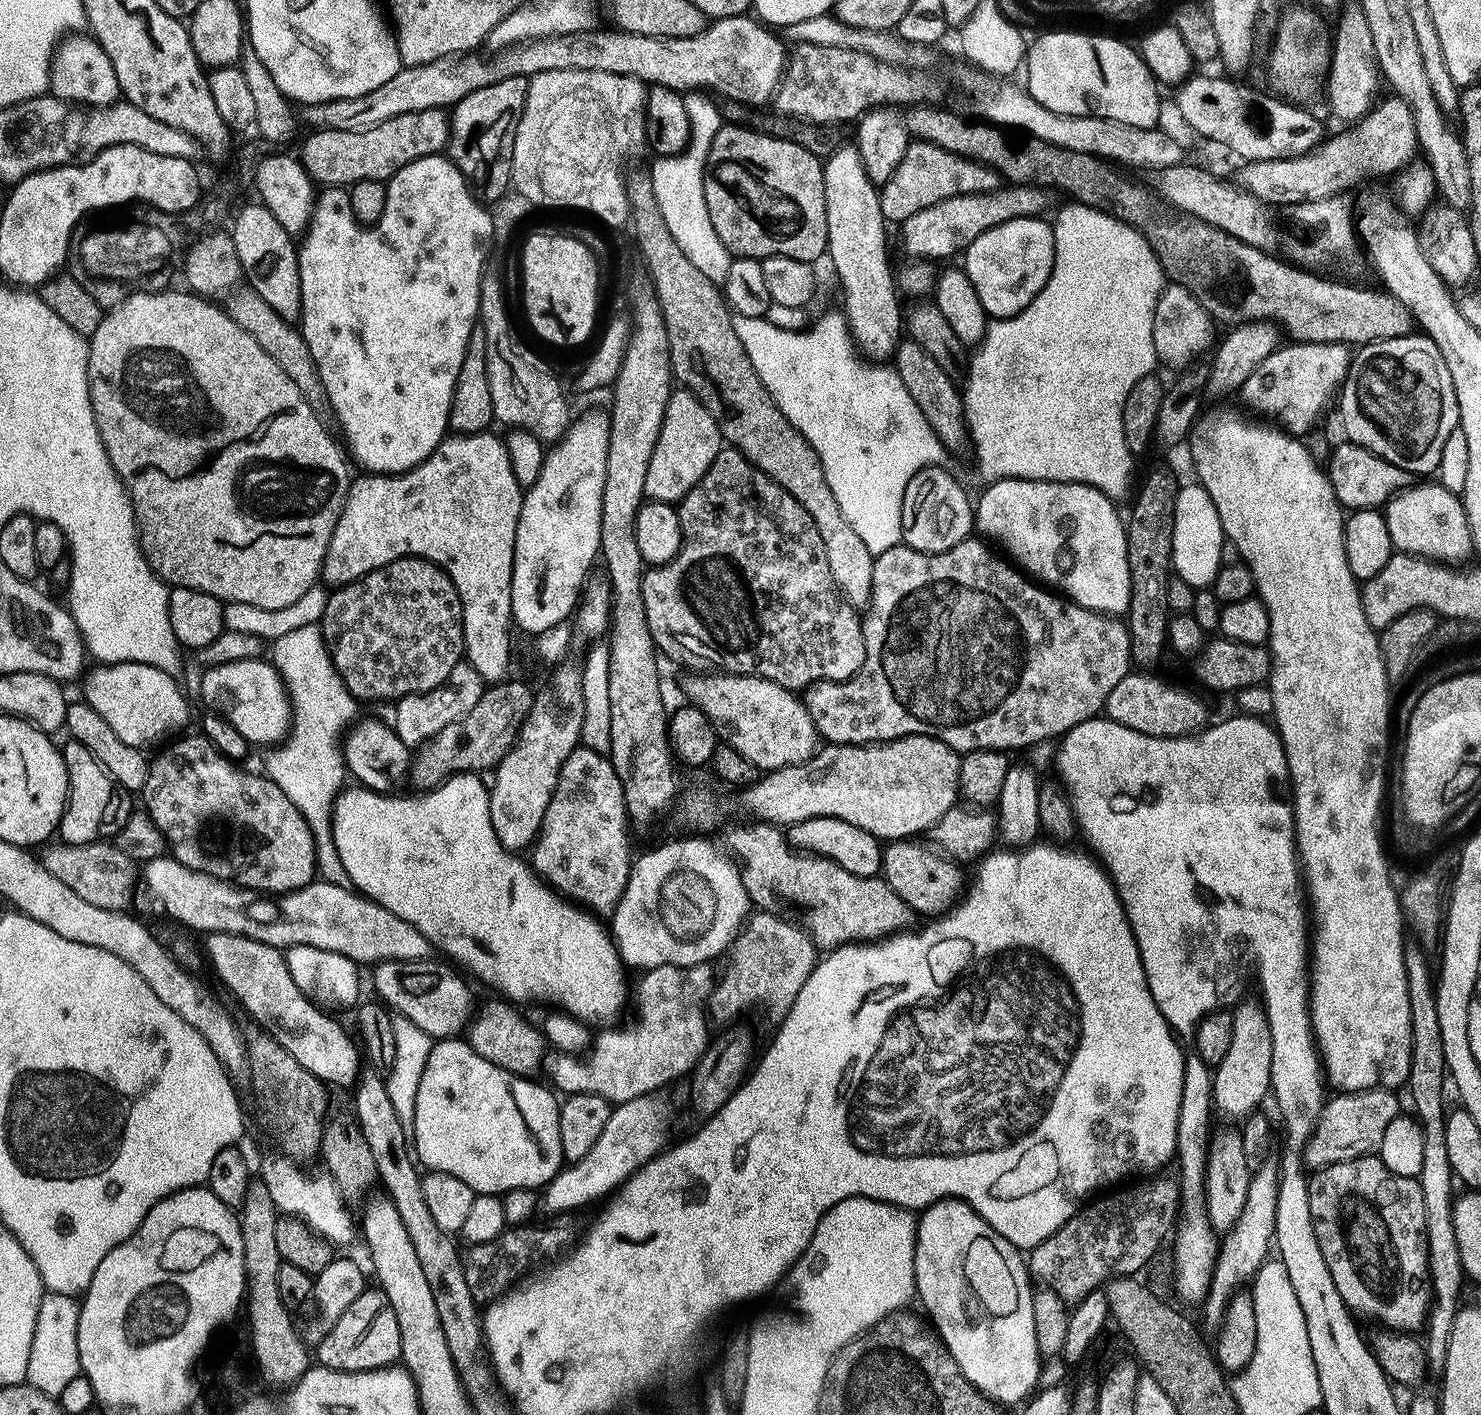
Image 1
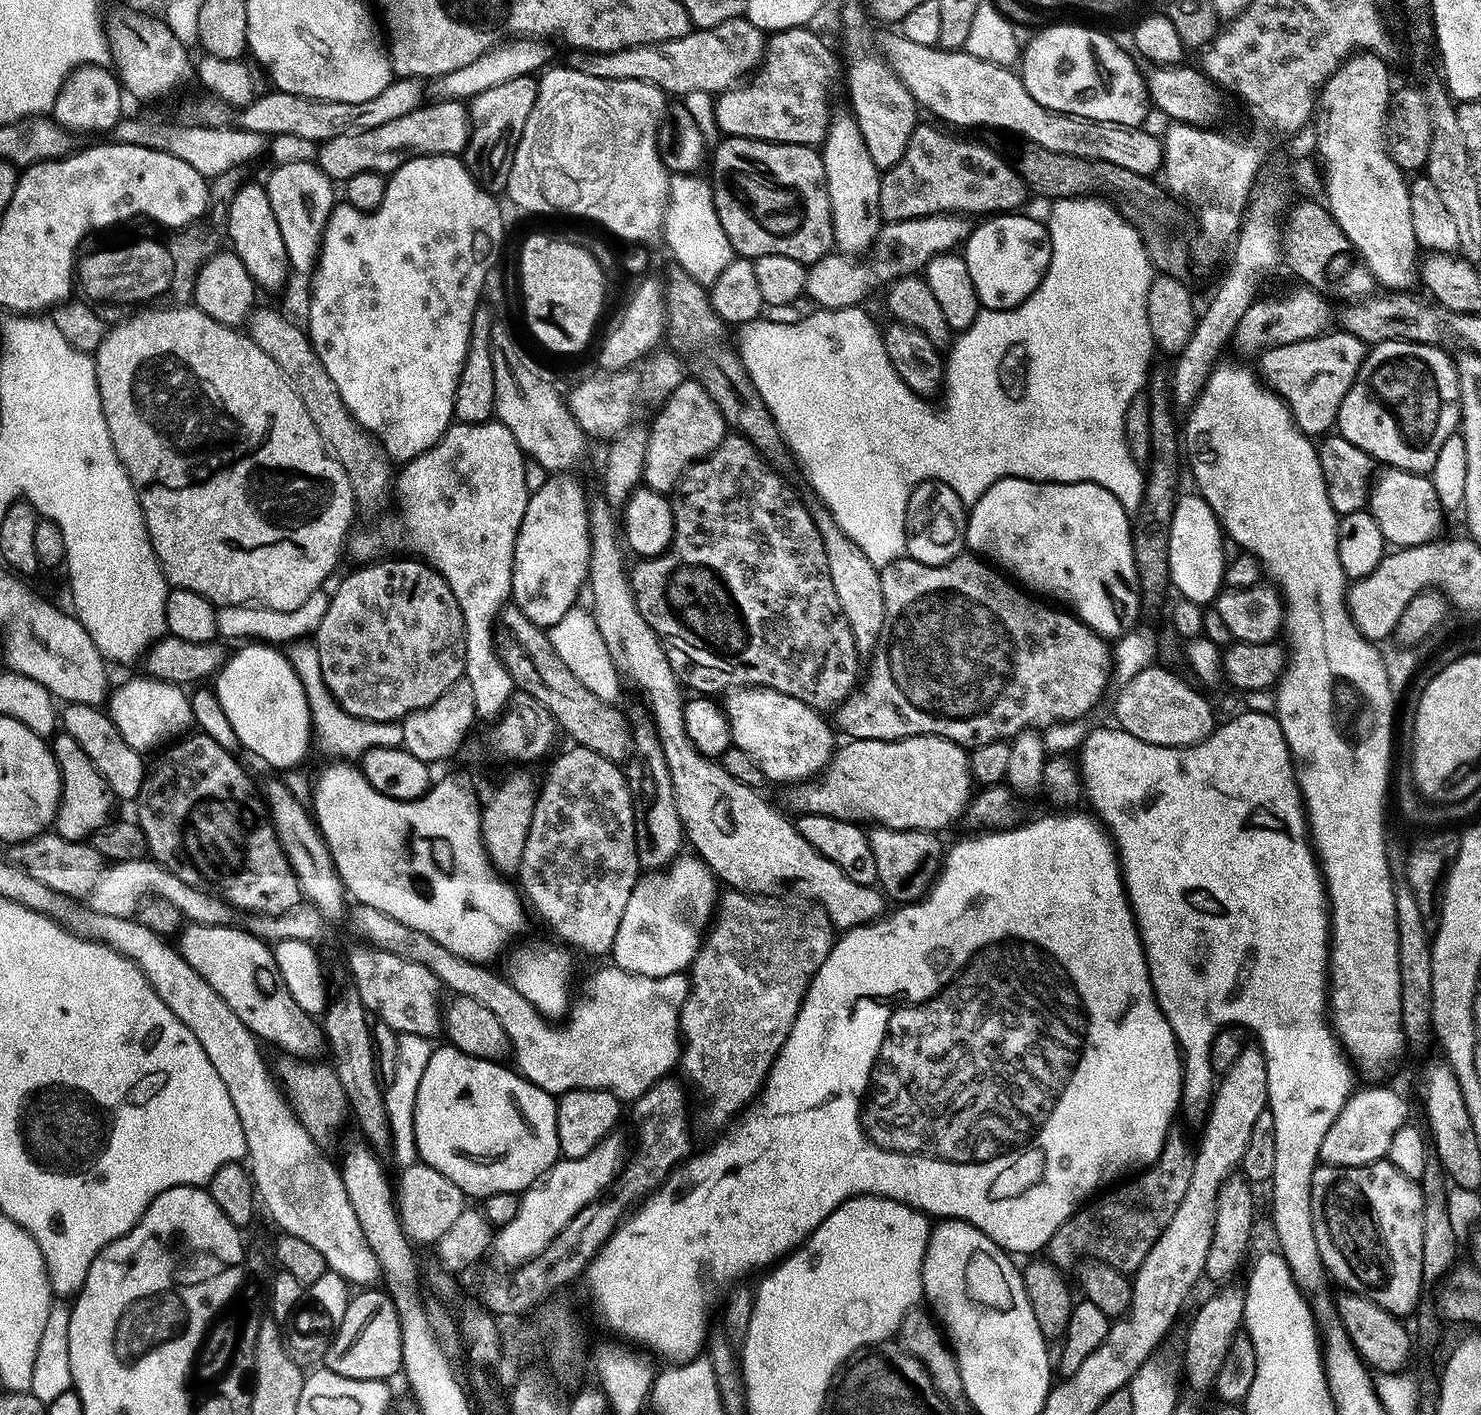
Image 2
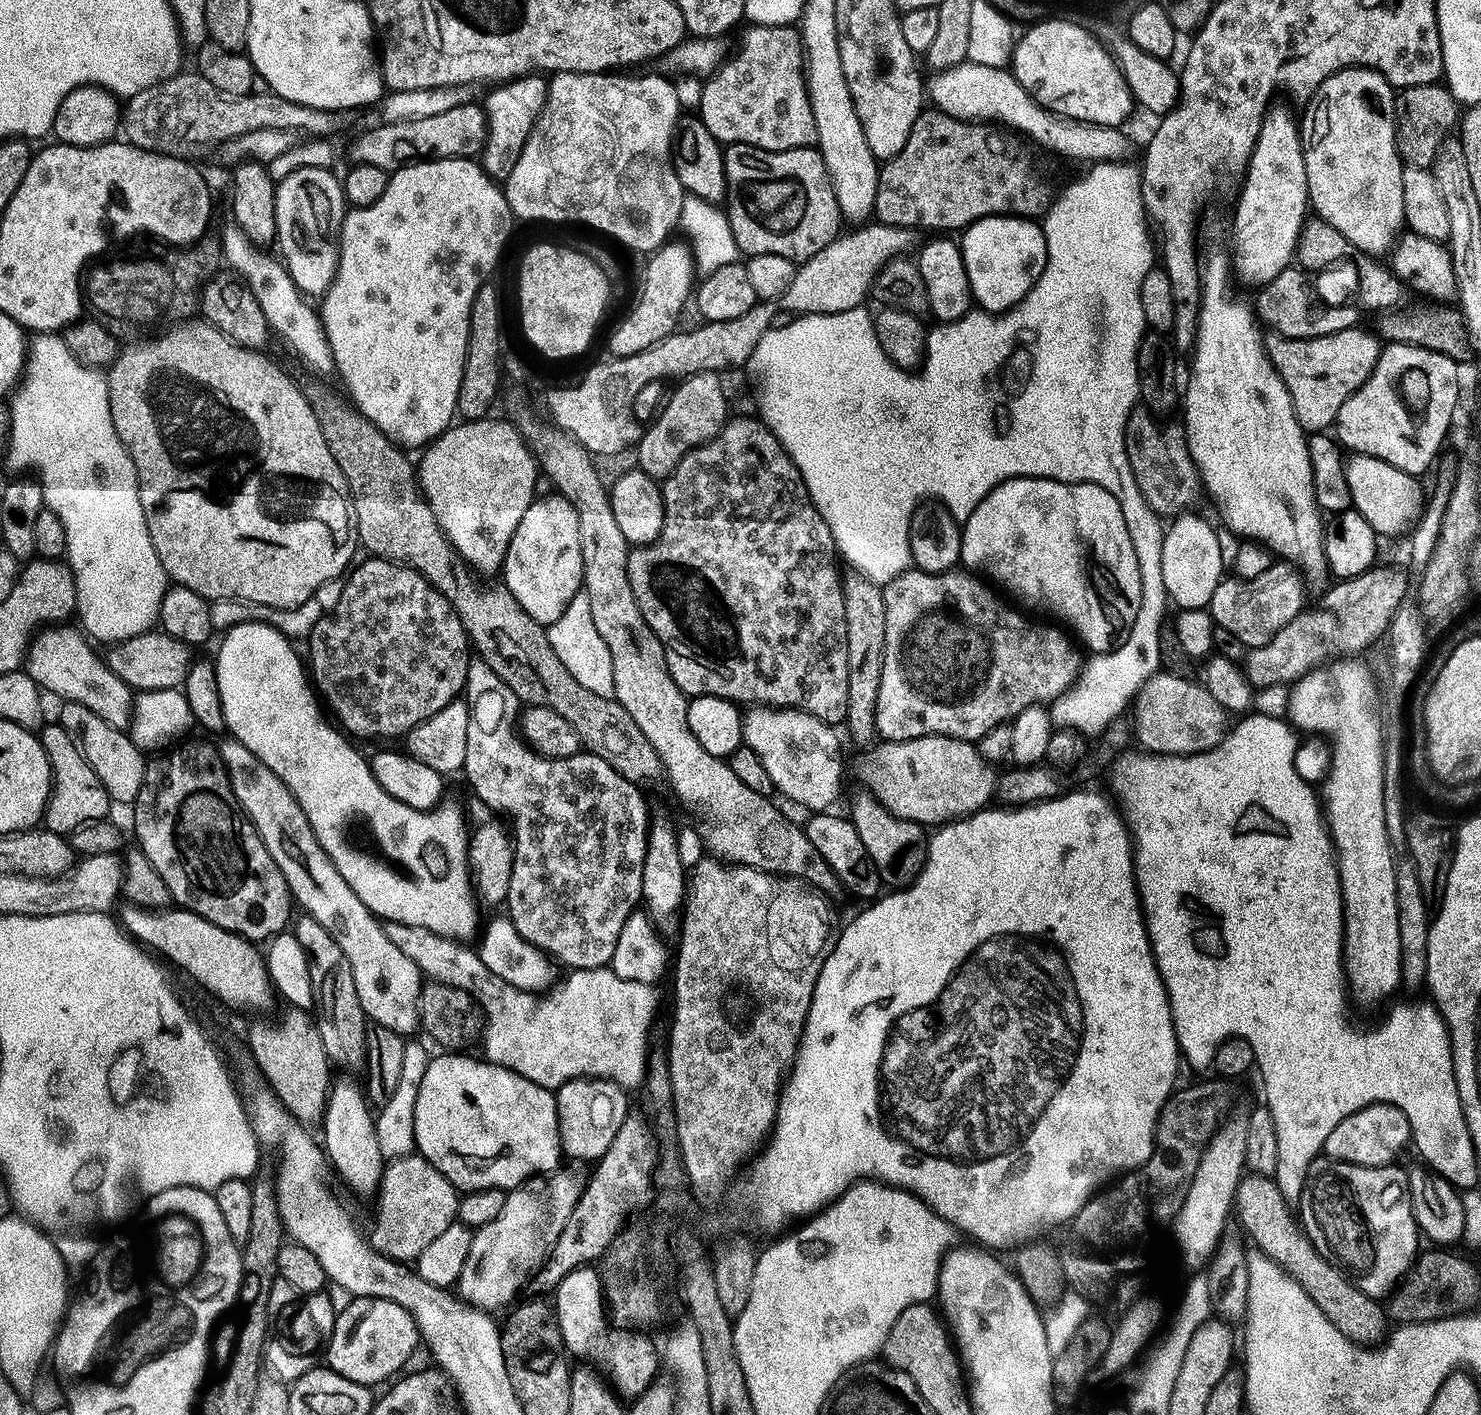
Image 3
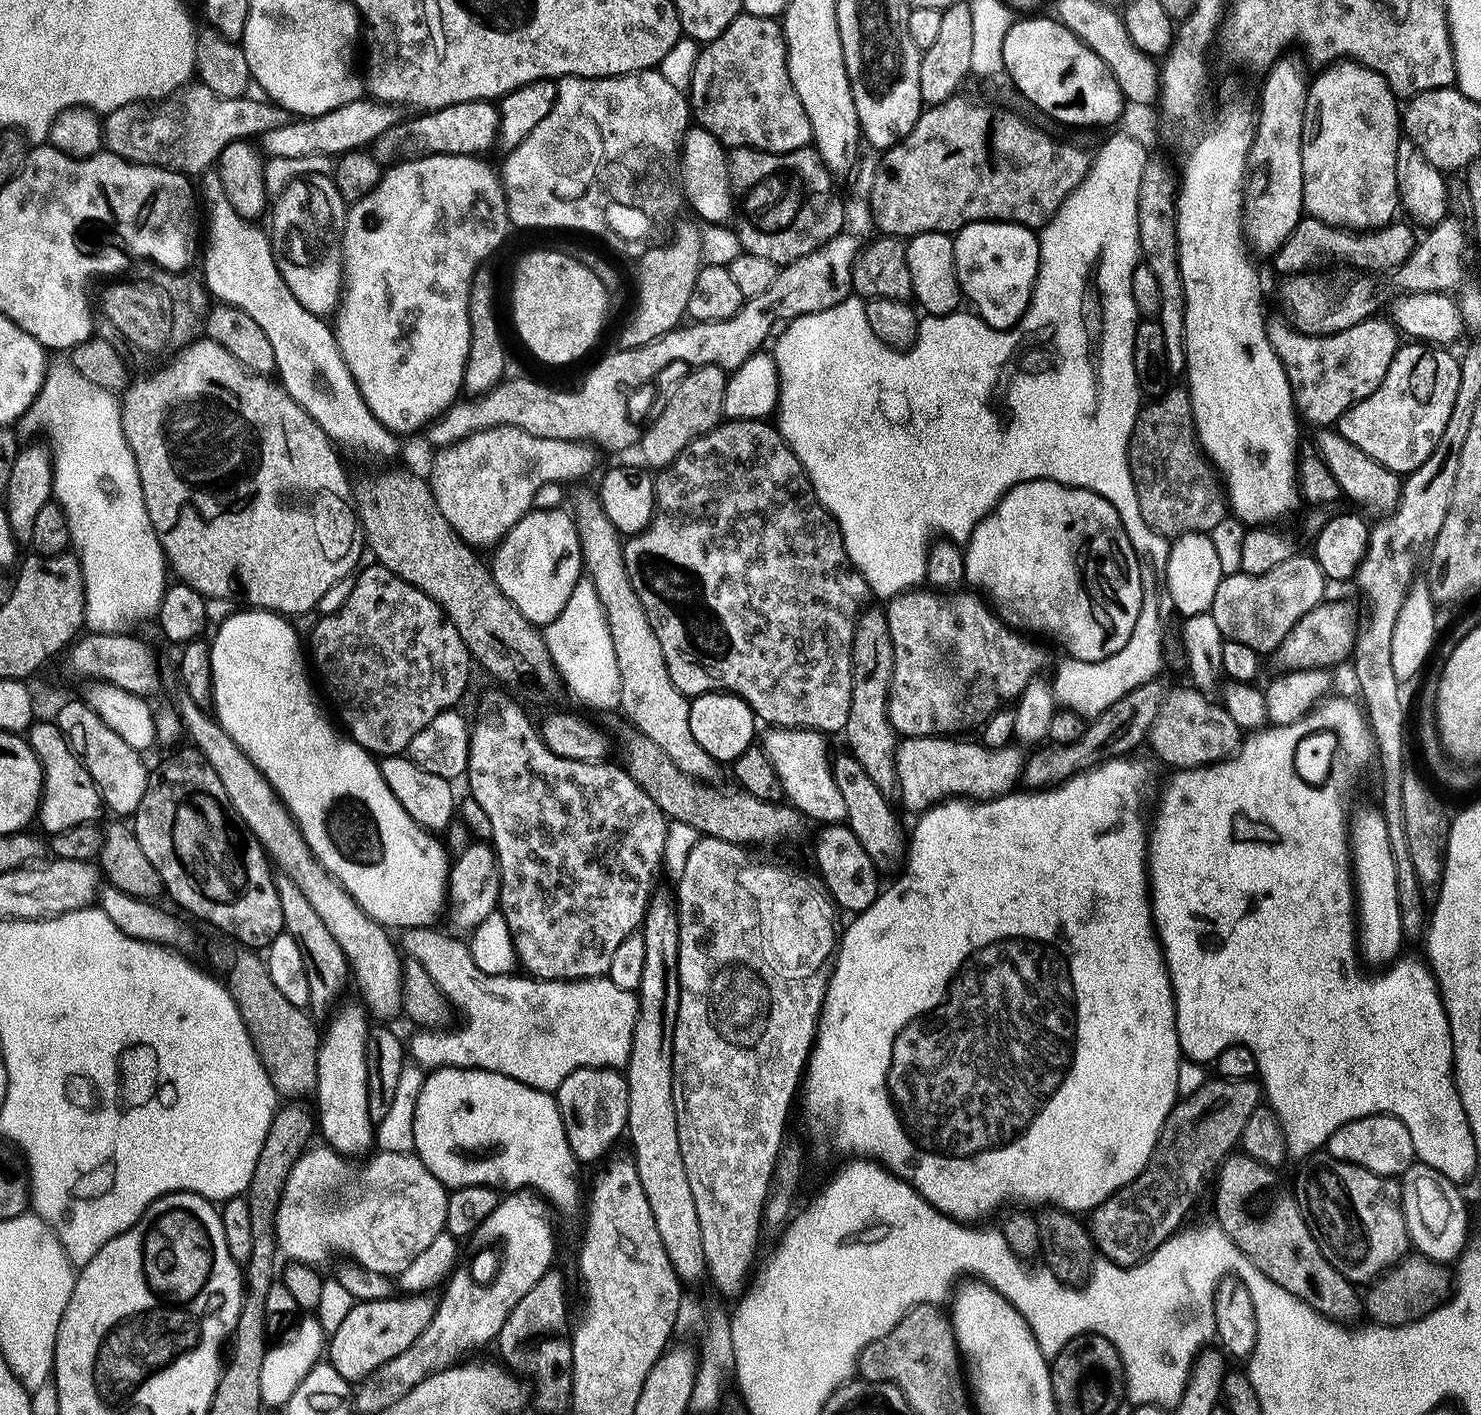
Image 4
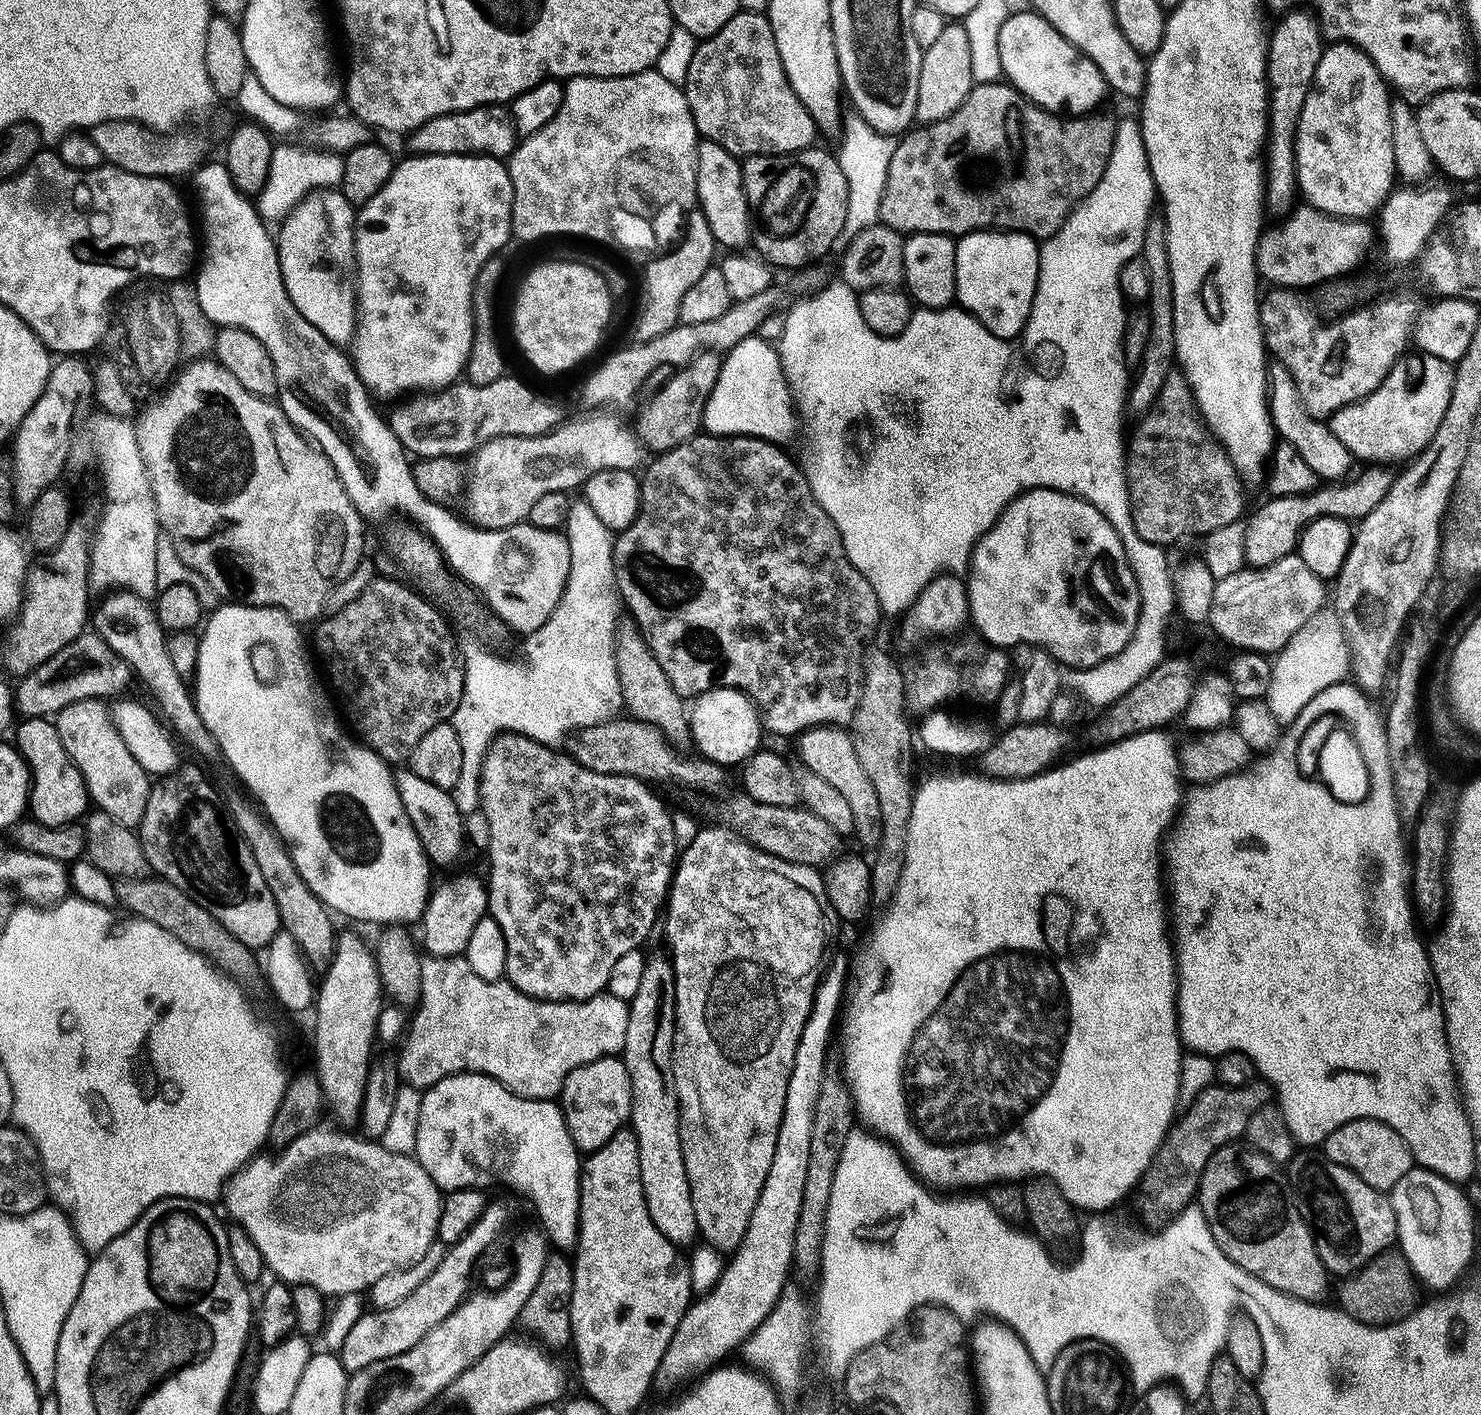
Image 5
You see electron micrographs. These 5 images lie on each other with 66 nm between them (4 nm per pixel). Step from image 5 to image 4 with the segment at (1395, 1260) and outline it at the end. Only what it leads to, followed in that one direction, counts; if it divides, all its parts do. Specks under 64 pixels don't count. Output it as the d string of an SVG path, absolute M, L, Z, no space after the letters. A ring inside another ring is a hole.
M1408 1254L1392 1265L1387 1272L1380 1273L1367 1285L1362 1296L1362 1308L1376 1326L1393 1328L1421 1320L1426 1314L1440 1307L1449 1299L1454 1288L1454 1276L1443 1263L1431 1260L1428 1256Z

